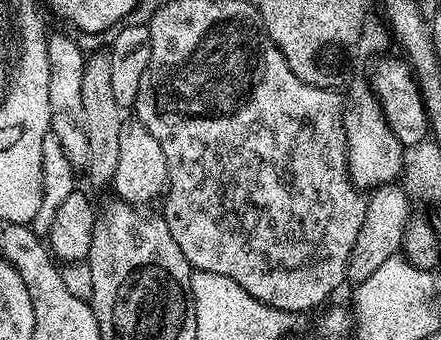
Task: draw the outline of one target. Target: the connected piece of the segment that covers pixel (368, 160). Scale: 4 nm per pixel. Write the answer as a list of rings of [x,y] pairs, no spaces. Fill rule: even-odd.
[[[366,83],[350,85],[351,100],[349,96],[349,107],[343,113],[343,125],[347,131],[347,168],[351,171],[351,181],[360,190],[378,190],[384,184],[394,184],[402,177],[405,149],[402,142],[393,134],[393,130],[383,117],[379,109],[379,101],[375,99],[374,92]]]

